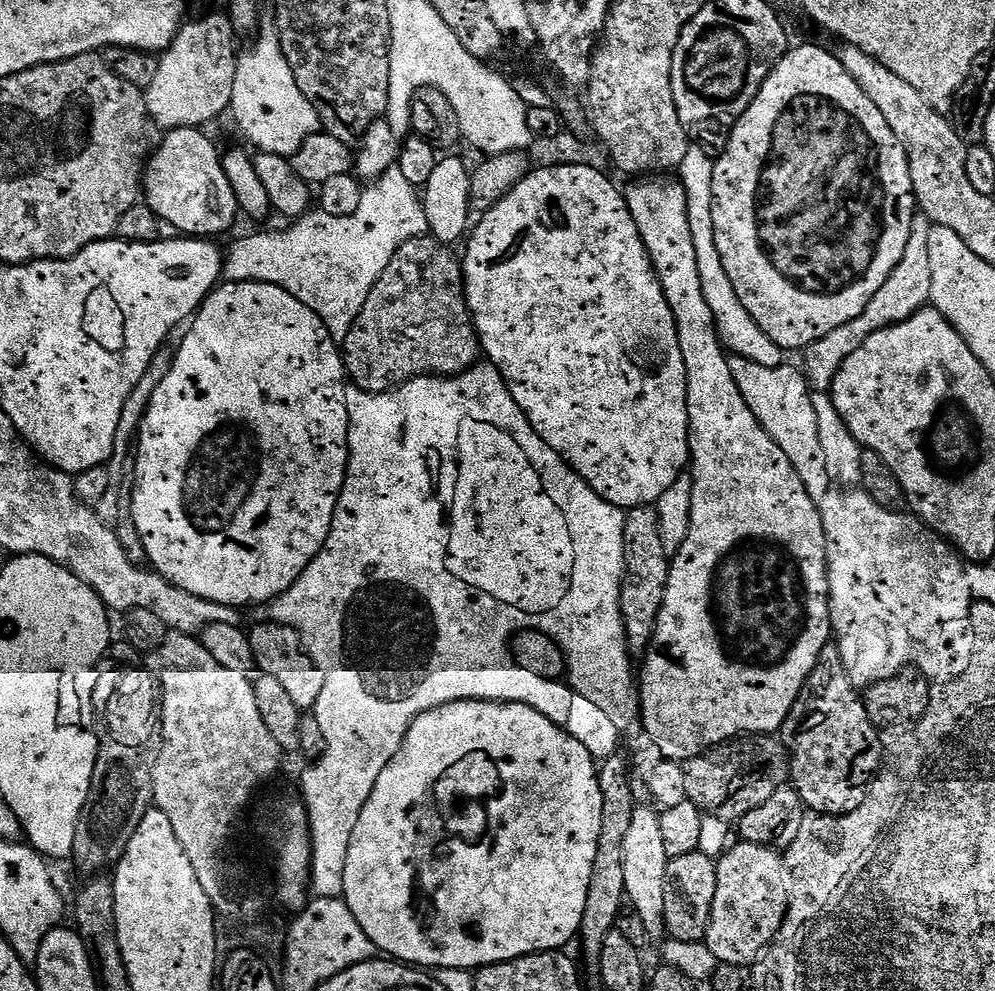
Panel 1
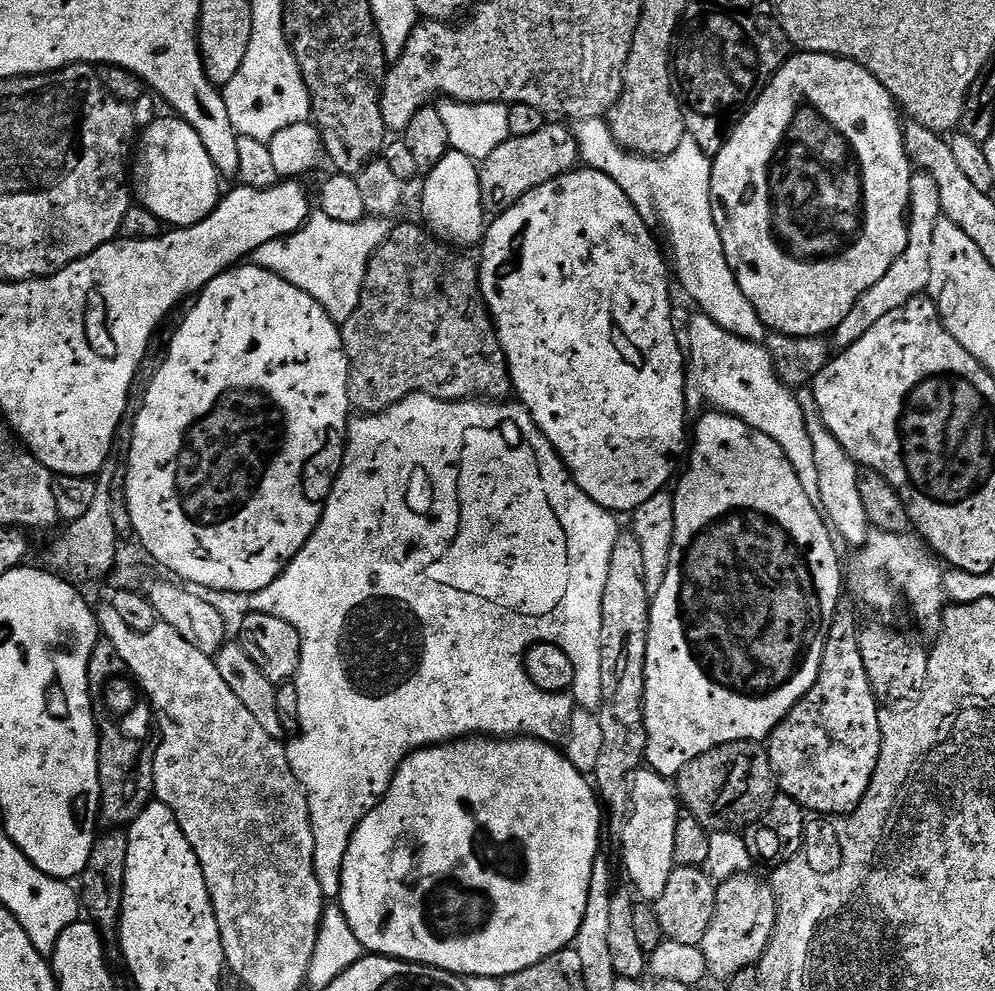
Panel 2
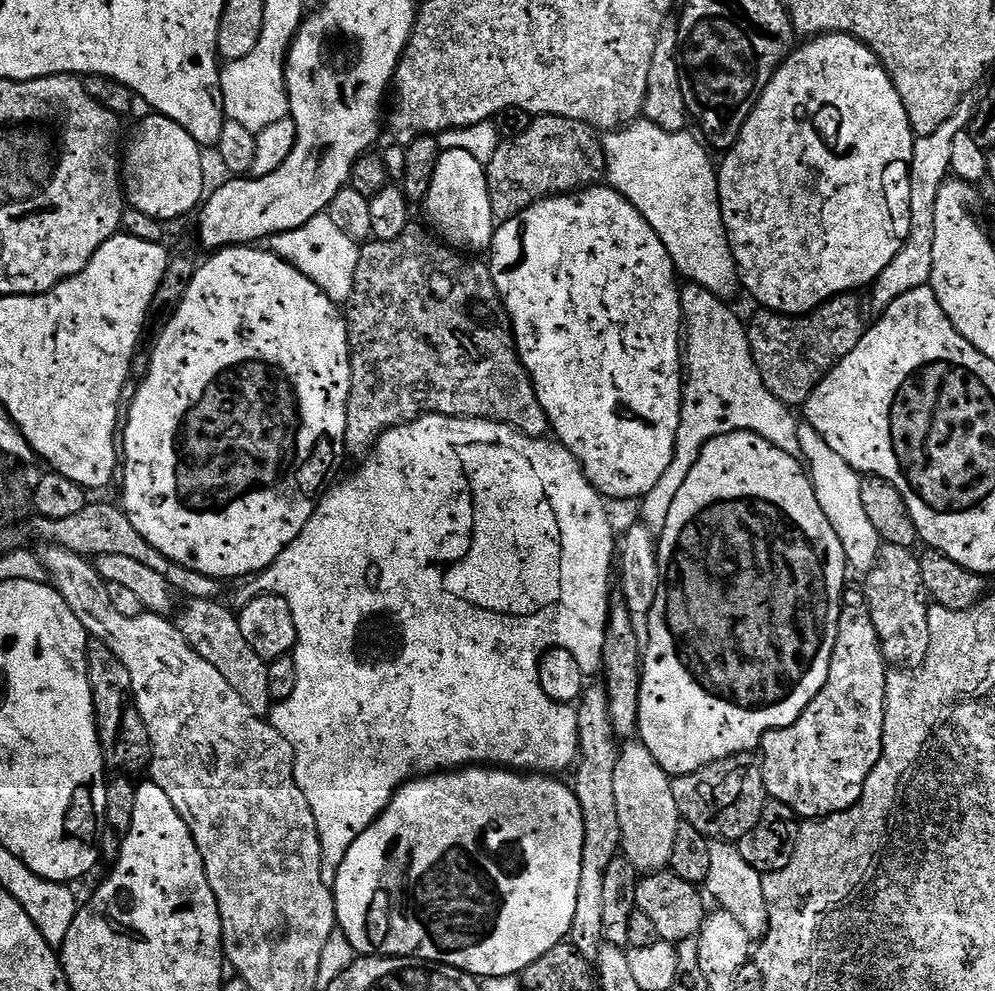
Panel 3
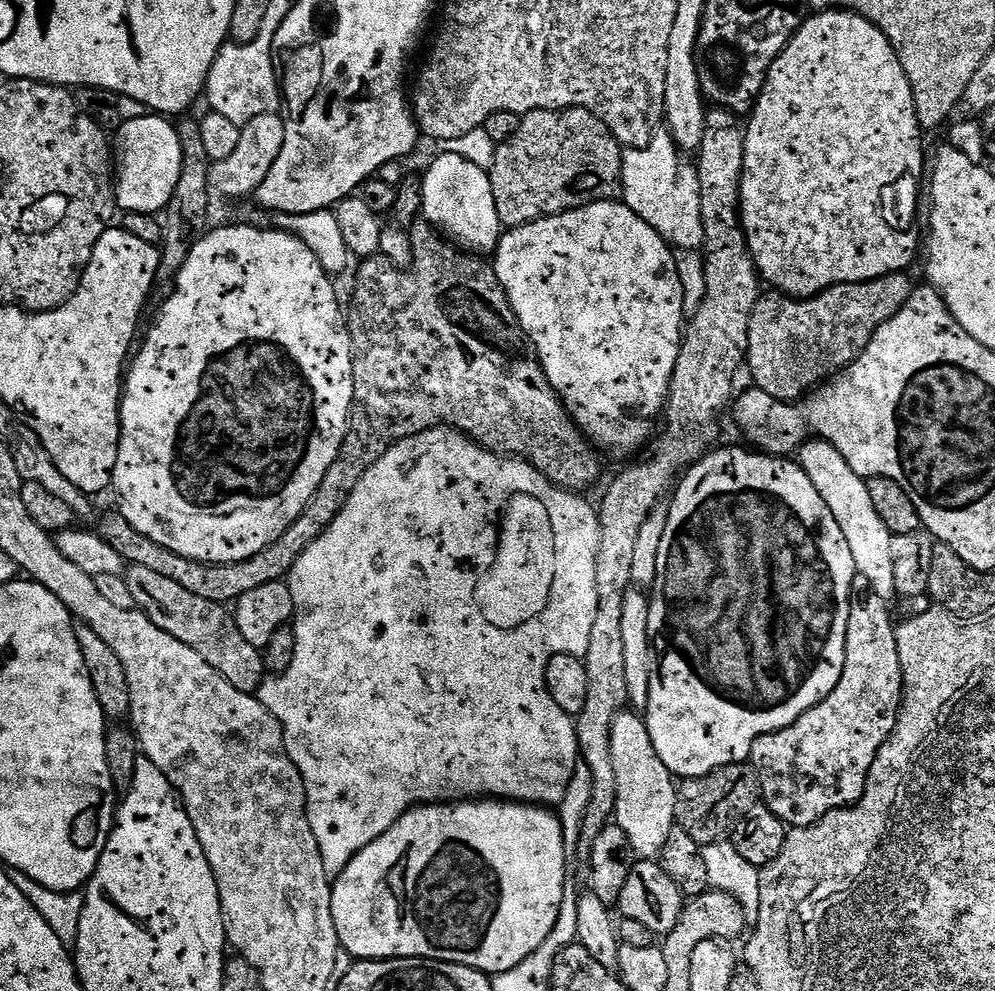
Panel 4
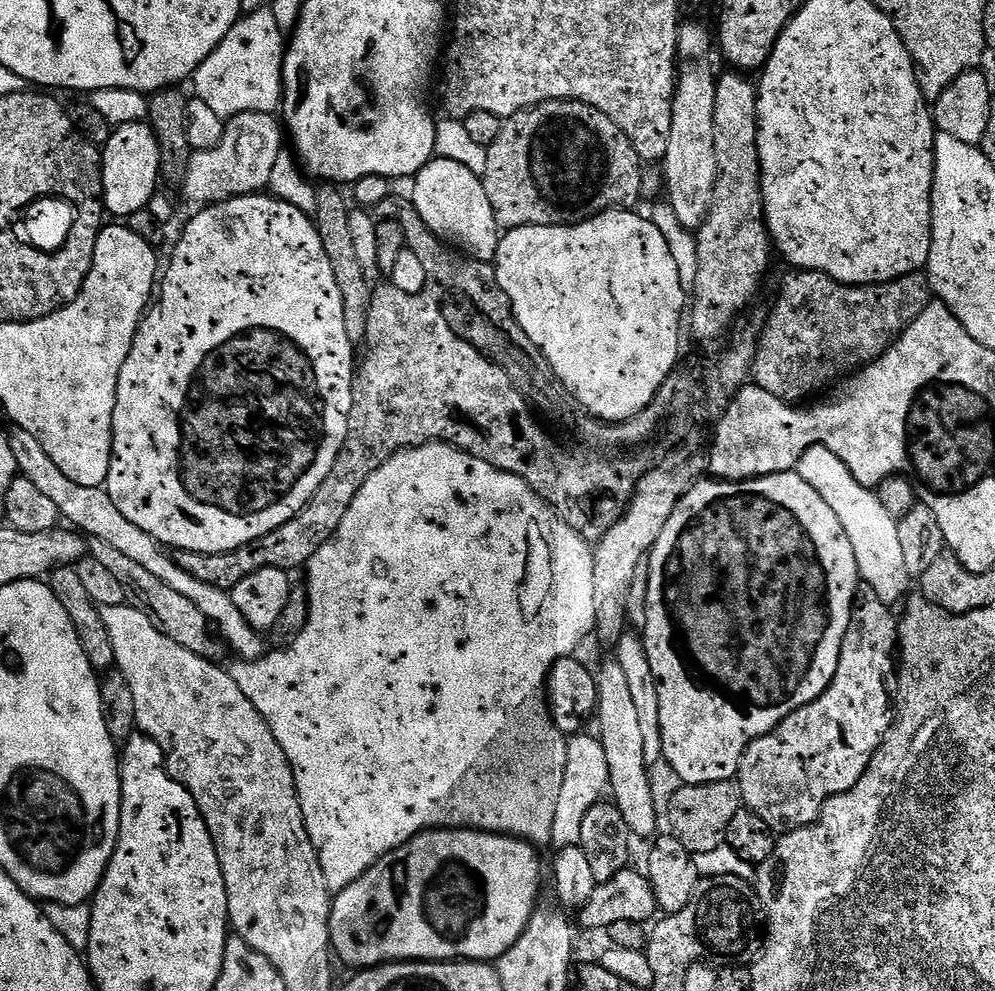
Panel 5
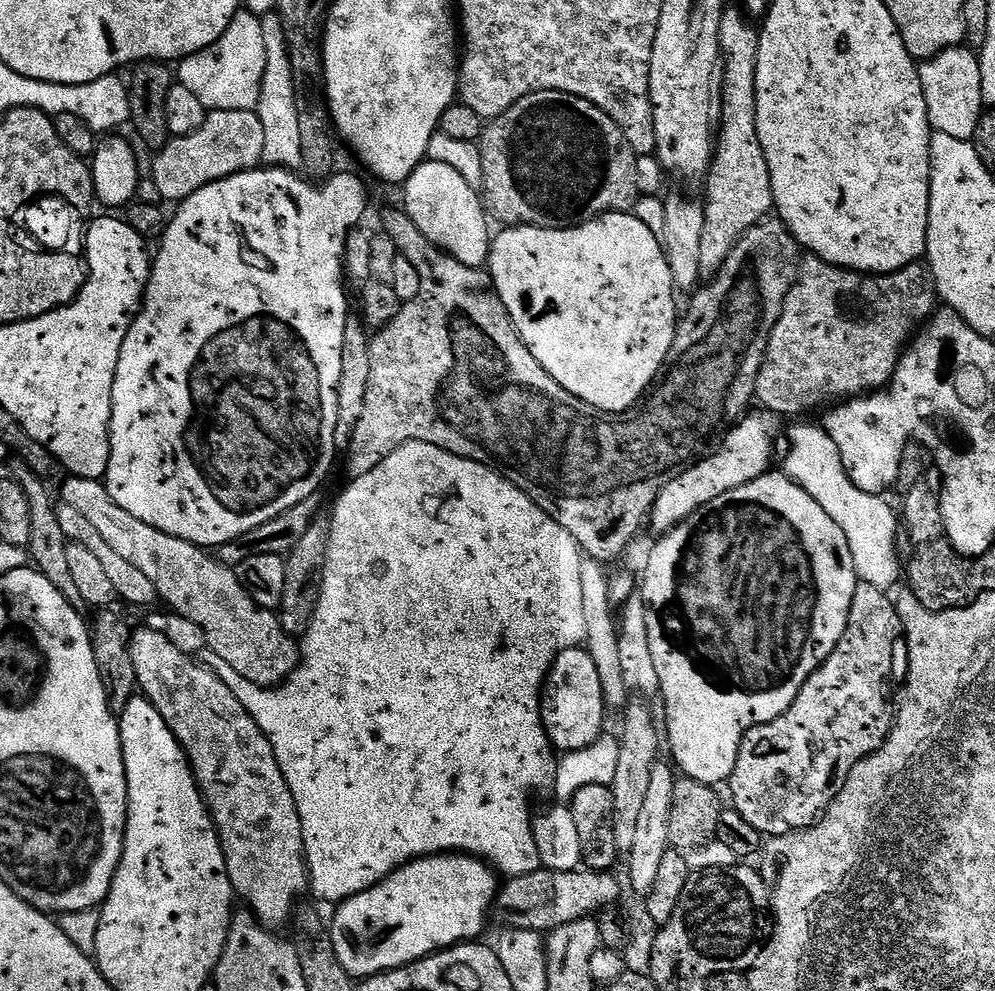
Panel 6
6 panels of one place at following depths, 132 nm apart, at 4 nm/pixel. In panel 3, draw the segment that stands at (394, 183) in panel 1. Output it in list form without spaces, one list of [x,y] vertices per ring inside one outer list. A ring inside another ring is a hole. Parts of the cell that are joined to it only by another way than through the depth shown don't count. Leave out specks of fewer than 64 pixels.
[[[327,214],[310,218],[310,222],[300,228],[267,236],[262,244],[267,251],[290,262],[298,271],[306,274],[306,278],[317,284],[336,305],[347,305],[354,290],[354,270],[358,270],[361,245],[346,238],[346,234],[342,234],[342,230],[338,230],[338,226],[330,222]]]

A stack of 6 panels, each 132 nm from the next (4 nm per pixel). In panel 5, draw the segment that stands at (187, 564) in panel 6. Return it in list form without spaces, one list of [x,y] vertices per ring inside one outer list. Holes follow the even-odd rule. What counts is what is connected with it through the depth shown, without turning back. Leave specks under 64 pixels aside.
[[[13,427],[11,431],[8,441],[10,450],[14,450],[14,462],[19,475],[34,482],[34,486],[38,486],[42,494],[47,494],[54,501],[54,506],[58,506],[61,517],[72,523],[69,525],[73,529],[79,530],[85,537],[92,540],[106,542],[106,546],[114,546],[114,550],[122,550],[126,558],[134,558],[138,566],[150,570],[150,574],[166,582],[170,590],[178,590],[178,594],[190,598],[190,602],[194,602],[194,606],[198,606],[198,610],[202,610],[202,614],[206,614],[208,621],[218,629],[223,643],[231,651],[232,648],[236,651],[235,655],[239,659],[260,660],[263,658],[266,654],[265,637],[257,632],[254,626],[250,626],[246,618],[242,618],[238,606],[234,606],[231,595],[225,589],[210,586],[210,582],[198,582],[194,574],[186,574],[186,570],[178,566],[175,555],[165,545],[159,544],[150,534],[146,534],[146,530],[138,530],[138,526],[134,526],[134,522],[130,522],[130,518],[126,518],[126,514],[122,514],[122,510],[114,506],[114,502],[108,497],[104,488],[78,486],[78,482],[70,482],[70,478],[66,478],[66,474],[62,474],[62,470],[58,470],[58,466],[50,462],[50,454],[42,450],[42,442],[38,442],[34,434],[26,434],[26,430],[17,427]]]

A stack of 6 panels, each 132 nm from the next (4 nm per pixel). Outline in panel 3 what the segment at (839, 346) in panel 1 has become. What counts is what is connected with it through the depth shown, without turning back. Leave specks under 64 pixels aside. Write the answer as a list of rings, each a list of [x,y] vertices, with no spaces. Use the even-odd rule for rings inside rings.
[[[972,98],[964,99],[934,130],[932,136],[921,136],[916,140],[912,151],[912,169],[910,170],[910,230],[904,240],[902,250],[878,274],[878,278],[870,285],[872,292],[872,304],[877,310],[888,308],[902,294],[910,294],[910,290],[918,290],[925,287],[932,279],[932,267],[934,266],[934,205],[938,202],[938,190],[942,190],[944,181],[949,179],[952,167],[950,166],[950,149],[954,147],[954,138],[968,130],[968,124],[972,121],[972,113],[976,111],[977,101]]]

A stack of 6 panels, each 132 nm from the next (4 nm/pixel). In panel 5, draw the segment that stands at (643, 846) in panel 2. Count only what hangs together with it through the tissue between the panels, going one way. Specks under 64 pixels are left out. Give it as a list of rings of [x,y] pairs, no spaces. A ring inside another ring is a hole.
[[[609,658],[604,665],[594,672],[596,678],[596,711],[595,723],[600,723],[598,737],[606,752],[609,778],[607,787],[612,792],[611,799],[622,810],[622,818],[626,818],[626,826],[630,826],[633,837],[657,835],[656,829],[656,796],[652,793],[652,780],[648,777],[650,765],[644,761],[645,744],[642,742],[637,704],[630,691],[626,673],[615,658]]]

